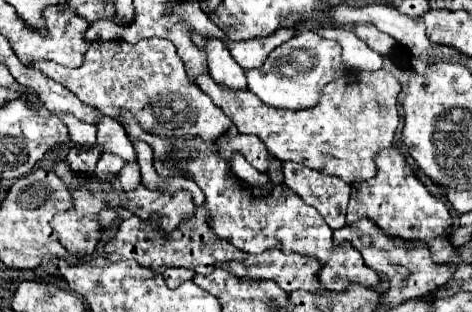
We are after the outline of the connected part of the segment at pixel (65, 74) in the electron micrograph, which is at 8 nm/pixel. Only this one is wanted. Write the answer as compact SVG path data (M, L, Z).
M145 38L137 44L123 40L93 42L79 68L65 68L49 60L35 64L35 68L63 84L85 104L93 104L109 116L121 108L131 110L143 130L163 138L201 136L203 140L217 140L231 126L231 120L221 108L217 108L197 84L189 82L181 56L173 42L165 38Z

